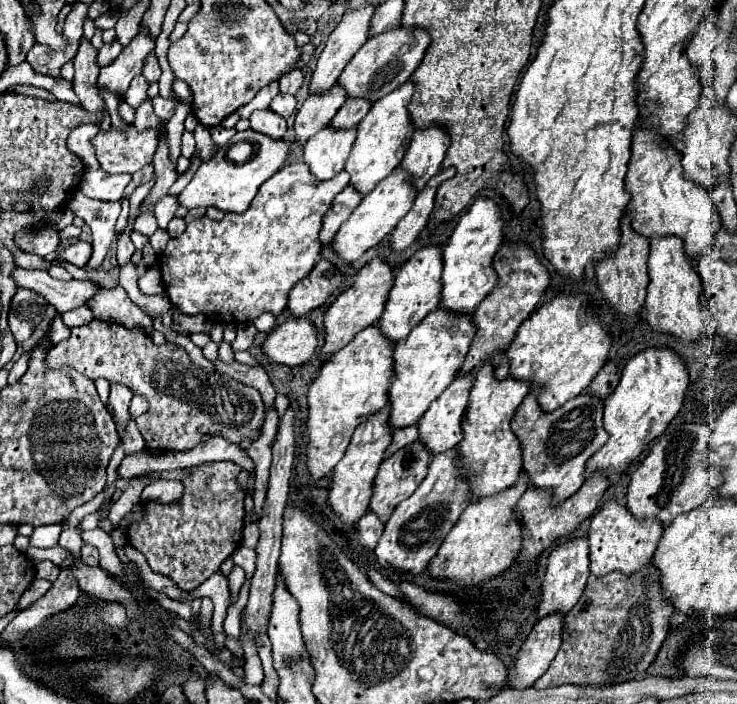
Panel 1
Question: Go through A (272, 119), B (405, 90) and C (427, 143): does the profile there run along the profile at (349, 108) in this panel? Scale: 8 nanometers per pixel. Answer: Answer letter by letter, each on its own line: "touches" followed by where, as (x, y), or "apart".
A: apart
B: touches (365, 114)
C: apart

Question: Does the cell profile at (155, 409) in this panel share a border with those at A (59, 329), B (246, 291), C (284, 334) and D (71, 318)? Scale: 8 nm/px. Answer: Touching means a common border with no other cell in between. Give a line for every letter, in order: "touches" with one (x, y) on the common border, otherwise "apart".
A: touches (62, 340)
B: apart
C: apart
D: touches (82, 325)

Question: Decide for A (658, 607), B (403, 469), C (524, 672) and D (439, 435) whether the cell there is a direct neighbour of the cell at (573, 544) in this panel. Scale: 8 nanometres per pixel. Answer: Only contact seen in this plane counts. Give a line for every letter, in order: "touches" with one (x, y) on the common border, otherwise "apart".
A: touches (581, 594)
B: apart
C: touches (552, 612)
D: apart

